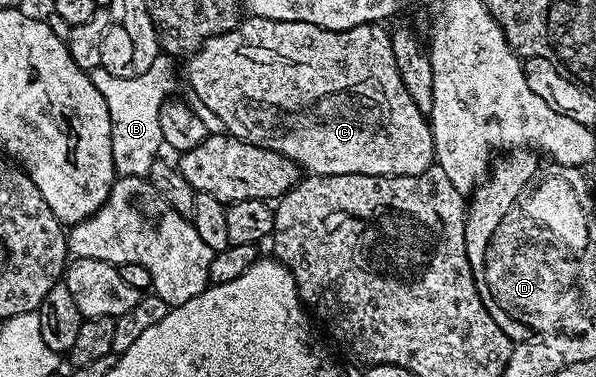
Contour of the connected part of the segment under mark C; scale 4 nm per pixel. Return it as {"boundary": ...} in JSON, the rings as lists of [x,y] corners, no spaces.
{"boundary":[[[247,16],[229,32],[205,40],[203,45],[186,59],[186,62],[187,82],[191,85],[192,92],[199,97],[198,105],[206,113],[221,120],[226,133],[232,134],[234,138],[245,140],[249,144],[257,144],[261,148],[281,152],[289,160],[298,164],[308,175],[357,173],[369,176],[417,176],[435,162],[431,123],[428,115],[417,108],[417,104],[413,102],[412,96],[409,96],[405,84],[402,83],[401,72],[397,70],[397,62],[394,60],[391,47],[391,36],[386,25],[366,22],[348,30],[323,30],[320,26],[313,24]]]}

